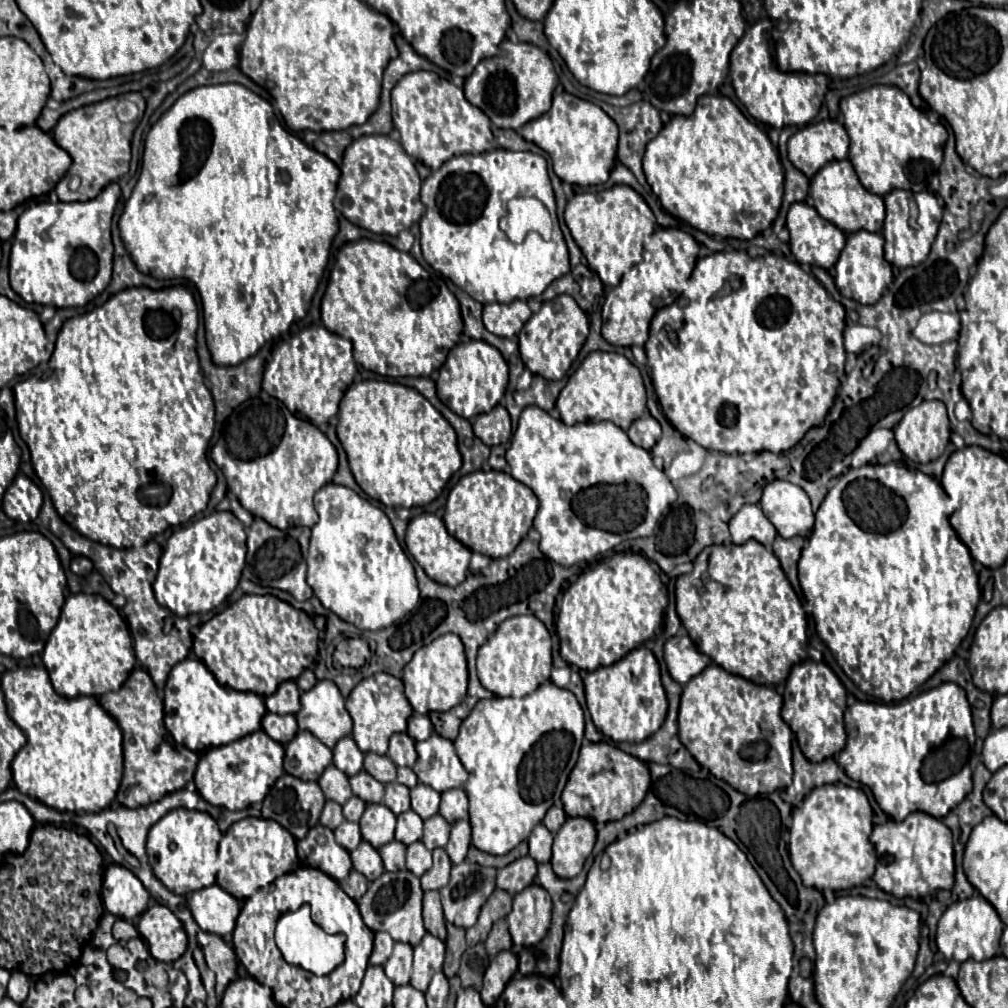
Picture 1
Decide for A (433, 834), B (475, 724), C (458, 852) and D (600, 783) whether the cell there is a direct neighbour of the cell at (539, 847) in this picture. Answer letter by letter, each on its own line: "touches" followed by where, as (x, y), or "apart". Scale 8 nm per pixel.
A: apart
B: touches (532, 830)
C: apart
D: apart

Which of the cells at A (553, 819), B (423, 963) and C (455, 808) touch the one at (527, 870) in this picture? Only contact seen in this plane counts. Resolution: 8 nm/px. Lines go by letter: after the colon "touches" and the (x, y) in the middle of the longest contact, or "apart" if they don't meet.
A: apart
B: apart
C: apart

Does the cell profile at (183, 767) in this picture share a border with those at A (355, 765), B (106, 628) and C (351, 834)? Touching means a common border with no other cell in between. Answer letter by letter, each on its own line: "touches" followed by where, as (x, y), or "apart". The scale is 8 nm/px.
A: apart
B: touches (120, 686)
C: apart

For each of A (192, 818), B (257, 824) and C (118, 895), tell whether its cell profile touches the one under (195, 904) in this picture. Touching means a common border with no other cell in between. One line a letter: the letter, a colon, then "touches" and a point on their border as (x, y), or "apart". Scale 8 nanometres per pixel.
A: touches (199, 889)
B: touches (227, 892)
C: apart

